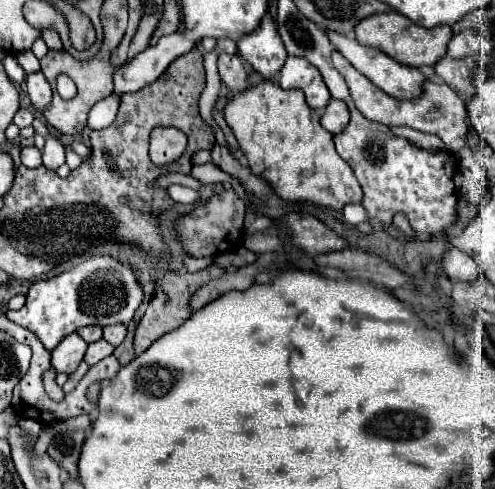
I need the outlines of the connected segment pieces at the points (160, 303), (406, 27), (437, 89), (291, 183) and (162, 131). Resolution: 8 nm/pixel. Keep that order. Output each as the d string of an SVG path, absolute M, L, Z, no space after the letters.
M193 273L193 275L167 275L165 281L159 283L155 297L151 299L151 311L145 311L143 319L139 321L139 327L135 331L135 355L141 355L143 351L147 351L151 347L153 341L157 341L159 337L163 337L165 333L177 329L183 319L187 319L187 299L191 299L193 291L197 287L201 287L201 273Z
M379 13L363 19L355 27L357 41L365 47L375 47L383 53L387 53L391 59L409 65L409 67L421 67L421 65L435 65L439 59L447 53L447 43L451 41L451 27L439 25L433 29L425 29L421 25L415 25L411 19L407 19L401 13Z
M333 51L331 57L333 57L335 69L345 77L345 83L349 87L349 95L351 95L355 107L361 111L361 115L365 119L379 121L383 125L407 125L411 129L437 135L445 143L445 147L449 151L457 151L457 149L461 149L461 147L467 145L467 125L465 125L467 109L465 109L465 103L461 101L461 97L449 85L427 81L427 85L423 87L423 95L419 99L401 101L401 99L389 97L385 91L381 91L379 87L375 87L339 51Z
M263 79L257 87L247 87L233 95L233 99L223 109L227 125L233 129L239 147L245 151L249 169L267 179L275 193L285 201L313 201L323 207L341 211L347 203L359 203L363 193L359 181L355 179L351 167L339 159L339 153L333 145L333 135L325 131L319 123L319 115L305 103L305 95L299 89L281 89L275 81Z
M157 127L151 133L151 161L155 165L167 165L175 161L179 155L183 155L187 147L187 137L179 129L169 127Z

